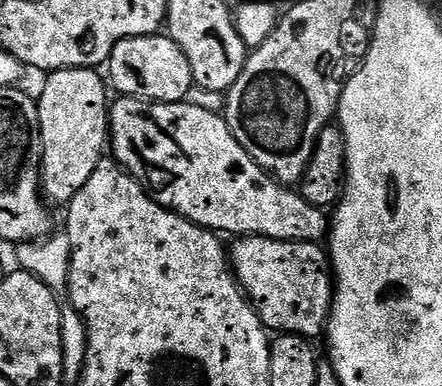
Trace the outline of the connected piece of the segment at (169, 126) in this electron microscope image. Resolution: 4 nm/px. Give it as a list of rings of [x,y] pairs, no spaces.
[[[117,97],[110,106],[110,154],[116,157],[113,158],[115,165],[124,167],[124,169],[151,194],[152,199],[160,206],[165,206],[175,214],[181,214],[184,218],[189,218],[194,224],[204,226],[213,232],[219,232],[221,235],[227,236],[227,234],[232,234],[231,236],[247,236],[249,234],[257,234],[258,236],[273,238],[274,240],[323,243],[326,235],[329,233],[330,218],[321,207],[310,204],[304,199],[303,193],[296,191],[295,194],[295,192],[292,191],[295,189],[289,188],[285,183],[277,182],[272,175],[267,174],[266,171],[253,160],[250,156],[250,152],[246,152],[246,148],[242,148],[242,144],[238,144],[238,140],[234,140],[234,132],[230,132],[230,128],[226,124],[226,120],[223,116],[214,111],[207,111],[206,108],[196,107],[187,100],[183,102],[150,102],[147,98]]]

